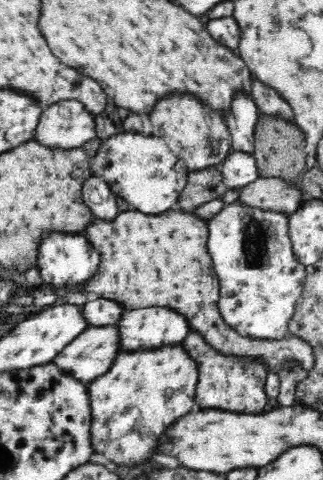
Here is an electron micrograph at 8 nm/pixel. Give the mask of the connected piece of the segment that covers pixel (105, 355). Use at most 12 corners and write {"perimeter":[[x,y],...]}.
{"perimeter":[[115,326],[85,328],[51,362],[86,385],[111,368]]}

